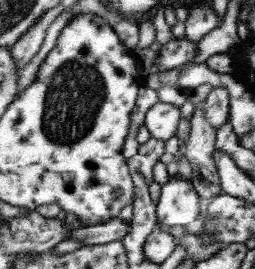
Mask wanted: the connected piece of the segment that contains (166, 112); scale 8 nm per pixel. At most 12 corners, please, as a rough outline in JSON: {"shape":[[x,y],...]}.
{"shape":[[158,102],[144,124],[151,137],[176,135],[180,107]]}

